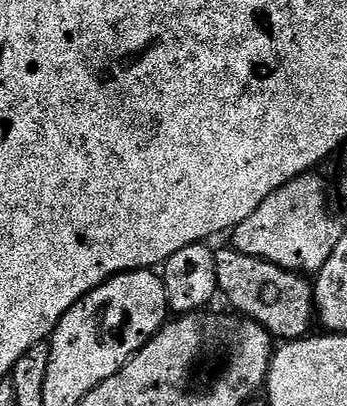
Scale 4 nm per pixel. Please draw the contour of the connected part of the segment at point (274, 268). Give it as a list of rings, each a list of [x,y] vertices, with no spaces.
[[[225,245],[222,251],[216,252],[217,256],[217,285],[220,294],[237,311],[242,311],[242,316],[248,317],[252,322],[263,325],[269,330],[270,335],[277,341],[292,341],[304,339],[314,330],[317,302],[313,296],[312,282],[305,279],[304,274],[288,271],[271,261],[263,261],[259,257],[251,257],[247,253],[239,253],[231,245]]]

